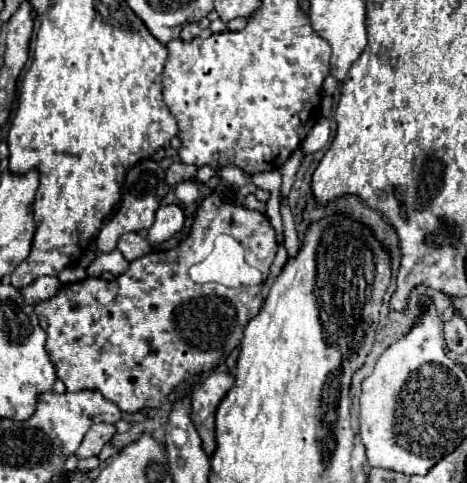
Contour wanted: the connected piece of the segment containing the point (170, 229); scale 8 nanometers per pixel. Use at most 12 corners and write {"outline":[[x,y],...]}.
{"outline":[[161,206],[149,228],[151,244],[165,242],[183,228],[183,210]]}

